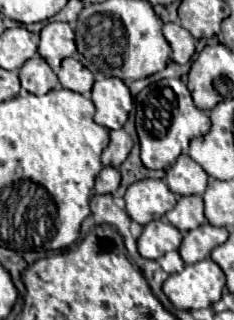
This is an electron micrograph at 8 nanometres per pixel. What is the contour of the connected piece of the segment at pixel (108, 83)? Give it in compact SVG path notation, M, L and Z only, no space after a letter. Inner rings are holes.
M105 78L93 84L91 100L95 104L95 122L119 130L127 122L127 114L133 108L133 98L127 86L119 78Z

